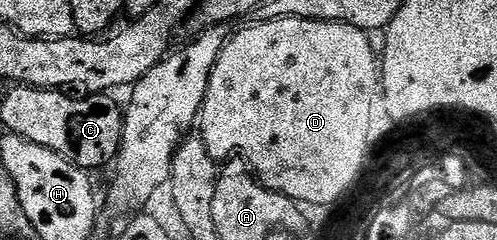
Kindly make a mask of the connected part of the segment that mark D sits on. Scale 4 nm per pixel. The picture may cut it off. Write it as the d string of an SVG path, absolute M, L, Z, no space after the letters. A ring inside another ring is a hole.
M273 19L263 23L254 21L251 24L251 27L246 27L235 35L233 32L227 38L216 65L210 71L208 89L200 112L200 137L215 161L226 161L231 157L241 156L250 164L251 172L258 182L276 193L287 195L302 205L334 203L357 181L358 174L366 163L366 150L370 147L370 118L374 115L374 99L376 103L376 96L380 91L380 63L372 53L367 32L347 23L315 19Z

